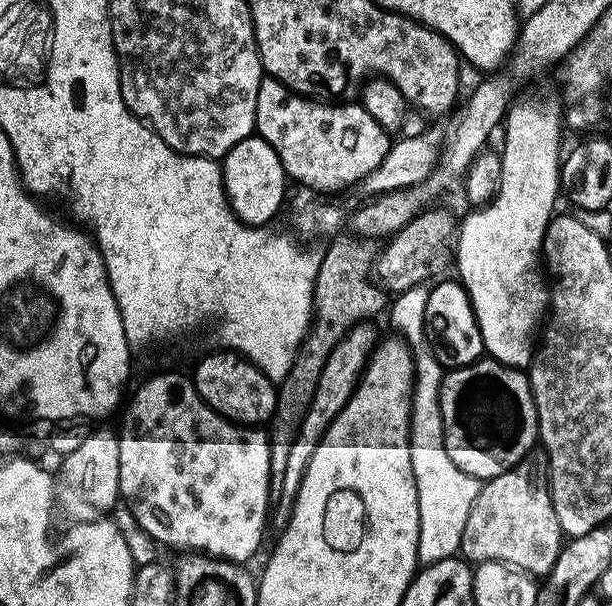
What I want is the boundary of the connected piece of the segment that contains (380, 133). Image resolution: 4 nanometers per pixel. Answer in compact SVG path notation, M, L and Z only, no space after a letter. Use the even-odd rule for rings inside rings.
M269 76L263 77L258 89L254 124L257 137L276 148L287 175L314 190L357 187L380 168L380 160L384 160L392 145L391 135L357 101L335 104L305 98Z

